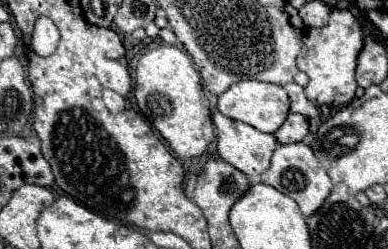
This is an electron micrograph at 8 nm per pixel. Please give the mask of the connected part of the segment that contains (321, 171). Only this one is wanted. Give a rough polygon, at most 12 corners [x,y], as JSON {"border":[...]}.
{"border":[[303,141],[277,145],[259,181],[313,215],[333,183]]}

